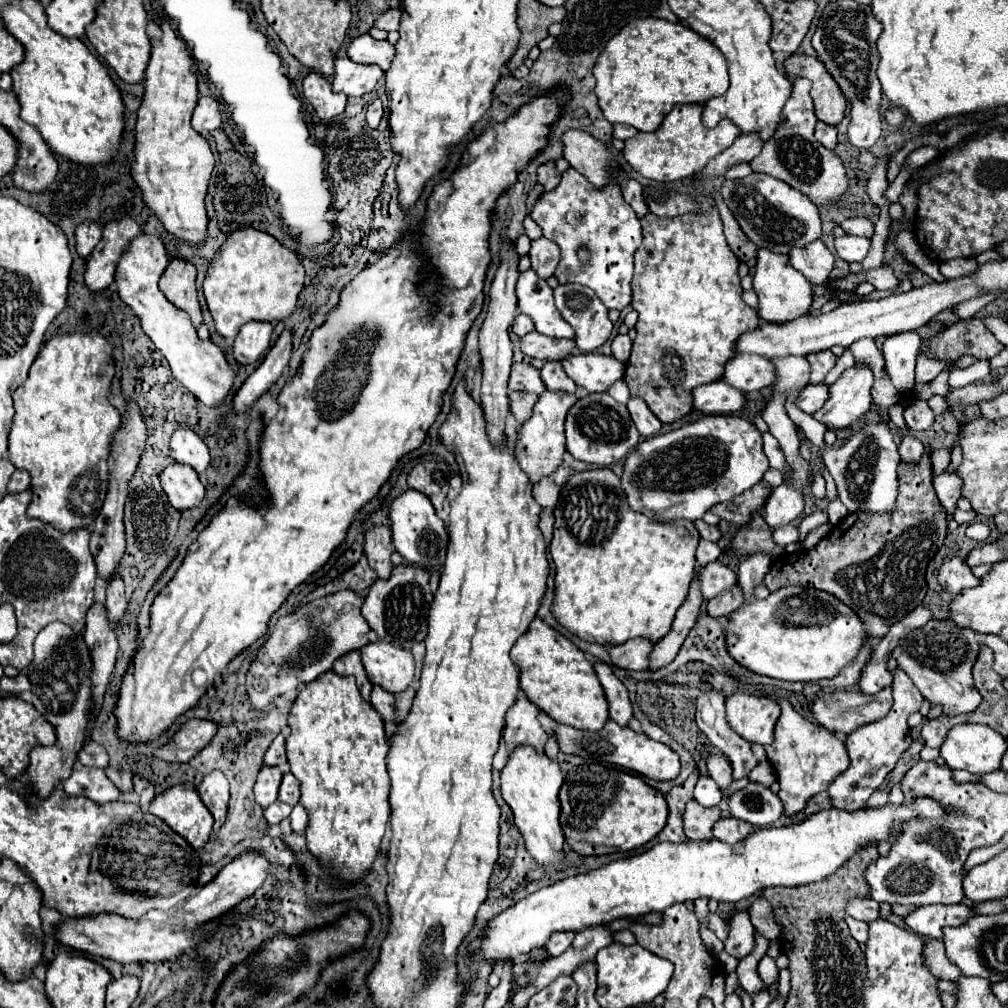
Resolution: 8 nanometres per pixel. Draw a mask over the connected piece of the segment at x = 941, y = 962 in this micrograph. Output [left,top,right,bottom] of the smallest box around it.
[925,940,961,982]

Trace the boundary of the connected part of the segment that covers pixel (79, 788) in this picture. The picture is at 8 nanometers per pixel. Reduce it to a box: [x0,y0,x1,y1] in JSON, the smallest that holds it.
[69,762,121,804]

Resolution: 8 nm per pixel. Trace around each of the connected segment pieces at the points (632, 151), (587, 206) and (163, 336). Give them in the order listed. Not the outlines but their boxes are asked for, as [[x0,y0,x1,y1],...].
[[623,104,741,182],[531,168,641,310],[115,234,233,406]]

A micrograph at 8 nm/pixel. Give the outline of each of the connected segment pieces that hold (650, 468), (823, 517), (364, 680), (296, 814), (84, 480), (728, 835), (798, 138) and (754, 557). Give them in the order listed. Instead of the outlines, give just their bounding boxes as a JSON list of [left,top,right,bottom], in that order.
[[621,414,769,520],[798,511,828,543],[333,650,371,700],[291,804,307,834],[7,330,121,532],[713,818,753,844],[751,76,849,206],[737,554,773,604]]

